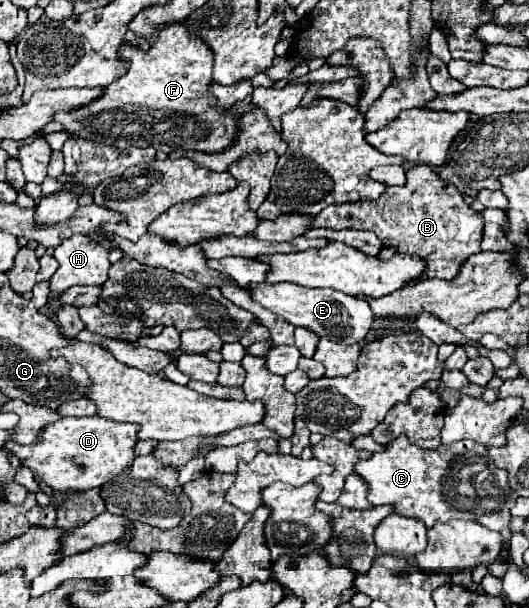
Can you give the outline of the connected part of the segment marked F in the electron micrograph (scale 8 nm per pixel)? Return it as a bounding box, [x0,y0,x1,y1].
[52,25,236,153]

